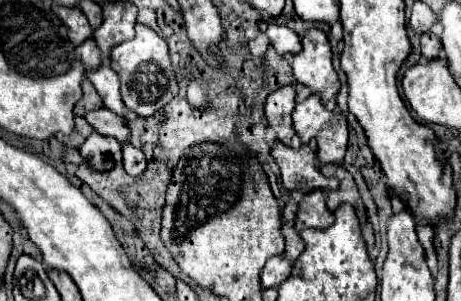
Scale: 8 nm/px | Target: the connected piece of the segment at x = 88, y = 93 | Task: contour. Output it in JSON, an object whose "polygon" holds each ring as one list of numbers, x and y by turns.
{"polygon":[[87,77,83,79,81,87,83,87,83,97,81,97,79,103,75,105,75,115,81,115,81,117,83,117,89,109,99,109,99,107,103,107,103,101,101,101,101,97,97,95,95,87,87,81]]}

